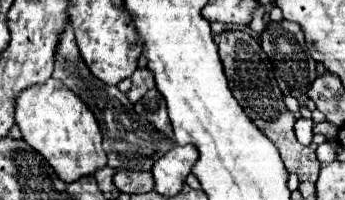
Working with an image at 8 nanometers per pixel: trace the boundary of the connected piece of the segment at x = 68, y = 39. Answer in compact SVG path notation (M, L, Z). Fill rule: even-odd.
M68 21L68 27L64 29L64 35L58 39L58 49L56 49L54 59L56 59L56 63L54 63L52 77L62 81L70 91L74 91L90 107L90 111L96 117L100 133L104 137L104 151L108 155L108 167L150 171L154 161L158 161L162 155L166 155L176 145L176 141L172 137L158 133L158 129L154 129L154 125L150 125L150 121L146 121L144 117L138 117L138 113L134 111L134 105L130 103L126 93L122 93L118 87L104 85L90 73L90 69L86 67L86 63L82 61L82 55L78 51L78 45L74 39L74 29L72 29L70 21Z

